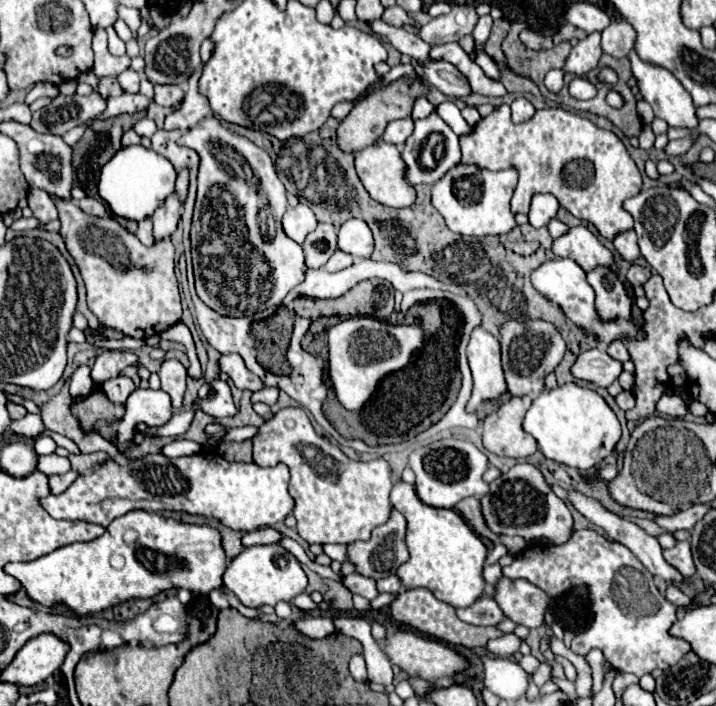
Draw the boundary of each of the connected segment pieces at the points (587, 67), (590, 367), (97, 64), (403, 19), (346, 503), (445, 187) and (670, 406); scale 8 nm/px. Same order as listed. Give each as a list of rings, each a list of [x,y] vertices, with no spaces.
[[[592,32],[586,38],[582,38],[572,50],[570,56],[566,60],[564,72],[576,74],[576,76],[584,76],[586,72],[594,70],[598,66],[598,60],[602,56],[602,48],[600,48],[600,32]]]
[[[598,344],[596,348],[582,352],[572,366],[572,374],[580,380],[594,382],[598,386],[610,386],[622,372],[622,362],[608,356],[606,346]]]
[[[105,30],[94,31],[92,49],[94,51],[93,72],[98,76],[118,76],[129,68],[131,59],[129,56],[113,56],[108,46],[100,49],[100,40],[108,40]]]
[[[398,4],[386,8],[384,14],[382,14],[382,20],[384,20],[386,24],[390,24],[390,26],[398,26],[398,28],[402,28],[402,26],[406,26],[406,24],[420,28],[420,24],[418,24],[418,22],[416,22],[416,20],[402,8],[402,6],[398,6]]]
[[[284,408],[260,426],[260,434],[254,436],[254,462],[258,466],[284,462],[290,468],[290,496],[296,502],[294,516],[298,520],[296,530],[310,544],[368,540],[372,530],[390,518],[392,502],[388,496],[394,480],[388,462],[384,458],[370,462],[350,460],[338,446],[316,434],[302,408]]]
[[[458,164],[432,184],[432,206],[444,216],[452,232],[464,236],[496,236],[510,232],[516,222],[510,210],[510,198],[516,188],[516,170],[480,170],[476,164]]]
[[[666,392],[658,404],[656,404],[656,410],[664,416],[672,416],[672,418],[682,418],[686,412],[688,412],[688,406],[686,402],[682,400],[682,396],[674,394],[674,392]]]

